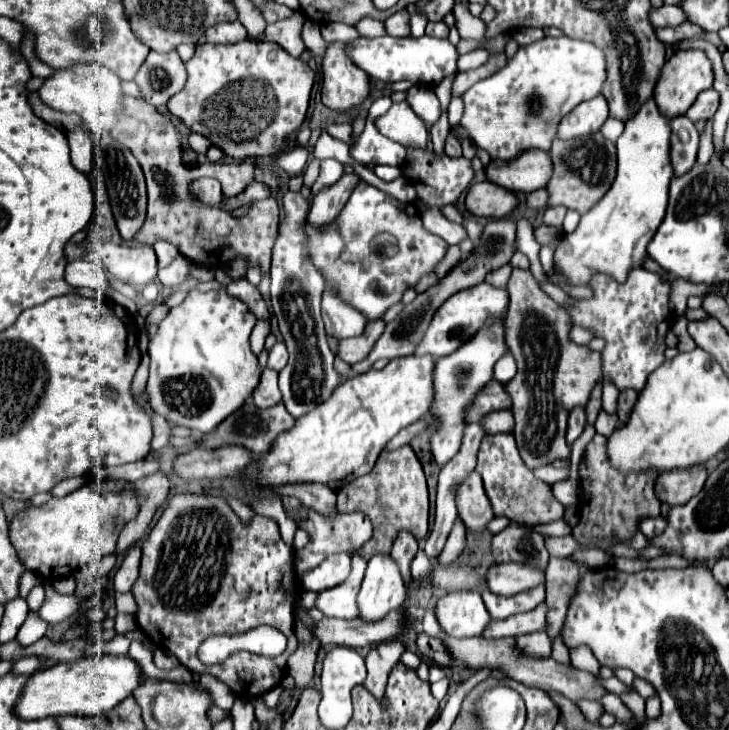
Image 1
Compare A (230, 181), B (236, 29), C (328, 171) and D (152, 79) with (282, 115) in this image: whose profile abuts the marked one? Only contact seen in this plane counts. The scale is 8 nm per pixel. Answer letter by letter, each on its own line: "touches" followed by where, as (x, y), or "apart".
A: touches (242, 161)
B: touches (223, 43)
C: apart
D: touches (183, 86)

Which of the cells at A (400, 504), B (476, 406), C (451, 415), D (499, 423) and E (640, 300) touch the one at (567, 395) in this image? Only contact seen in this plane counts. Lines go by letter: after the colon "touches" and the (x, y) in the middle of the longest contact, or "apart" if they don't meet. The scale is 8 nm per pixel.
A: apart
B: touches (507, 395)
C: touches (504, 336)
D: touches (512, 418)
E: touches (567, 315)

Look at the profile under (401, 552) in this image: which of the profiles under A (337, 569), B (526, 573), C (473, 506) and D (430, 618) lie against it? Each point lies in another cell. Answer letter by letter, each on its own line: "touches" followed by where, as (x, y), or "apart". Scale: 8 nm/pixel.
A: apart
B: apart
C: apart
D: apart

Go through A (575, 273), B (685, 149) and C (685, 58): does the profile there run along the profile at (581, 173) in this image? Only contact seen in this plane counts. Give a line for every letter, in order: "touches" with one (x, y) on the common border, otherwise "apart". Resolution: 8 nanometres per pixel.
A: touches (612, 181)
B: apart
C: apart

